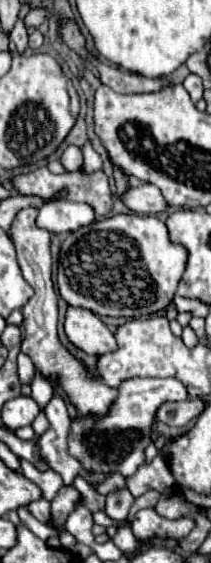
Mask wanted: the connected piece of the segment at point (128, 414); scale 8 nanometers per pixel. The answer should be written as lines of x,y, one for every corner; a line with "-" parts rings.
128,378
118,386
118,396
110,404
108,412
102,416
80,416
76,414
70,420
68,434
68,454
76,458
84,472
94,474
120,474
124,478
132,478
140,464
144,462
144,450
152,442
152,424
156,420
156,412
166,402
186,400
186,386
176,378

